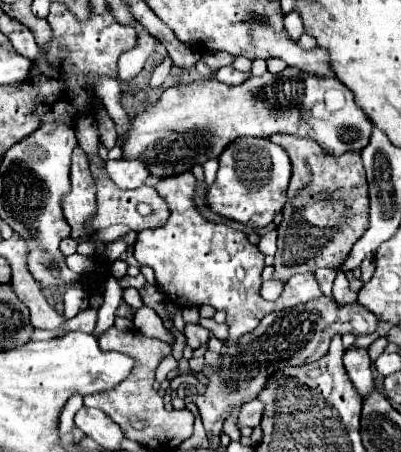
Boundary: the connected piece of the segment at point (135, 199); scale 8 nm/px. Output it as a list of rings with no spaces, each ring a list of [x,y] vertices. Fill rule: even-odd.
[[[99,176],[99,178],[95,178],[95,190],[97,190],[97,212],[95,212],[93,216],[89,216],[89,218],[85,220],[85,224],[83,224],[89,234],[97,234],[97,232],[101,232],[101,230],[105,230],[105,228],[109,228],[109,226],[115,226],[115,224],[125,224],[125,226],[129,226],[131,230],[141,232],[141,230],[145,230],[145,228],[159,228],[159,226],[163,226],[163,224],[169,220],[169,206],[167,206],[167,202],[157,194],[157,190],[155,190],[153,186],[147,186],[147,184],[145,184],[145,186],[135,188],[135,190],[121,190],[109,176]],[[139,202],[151,204],[153,216],[141,216],[141,214],[135,210],[135,206],[137,206]]]

